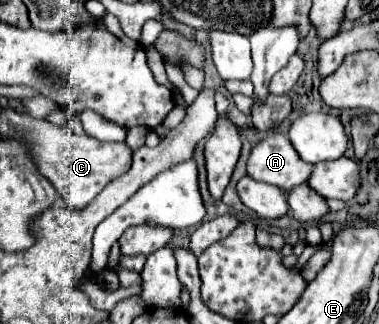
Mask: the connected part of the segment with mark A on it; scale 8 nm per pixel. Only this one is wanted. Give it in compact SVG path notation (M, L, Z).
M271 131L269 137L265 137L265 139L251 151L251 157L249 157L249 161L247 161L247 173L249 173L251 179L277 185L279 189L283 189L283 191L287 191L287 193L289 193L291 189L295 189L297 185L307 183L311 171L313 171L313 165L301 161L301 157L299 157L297 151L293 149L289 137L283 135L283 133L277 133L277 131Z

